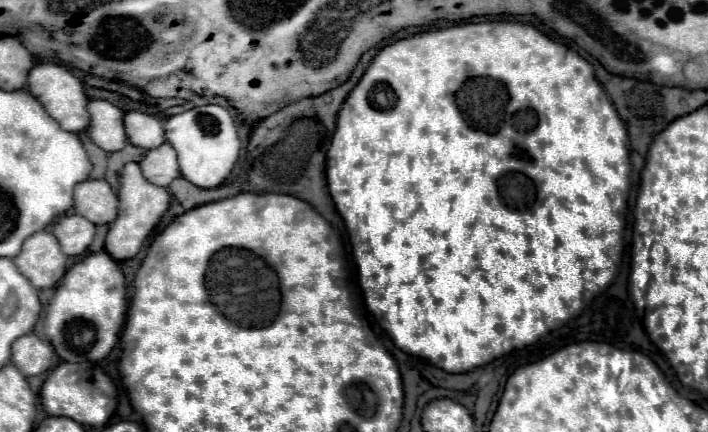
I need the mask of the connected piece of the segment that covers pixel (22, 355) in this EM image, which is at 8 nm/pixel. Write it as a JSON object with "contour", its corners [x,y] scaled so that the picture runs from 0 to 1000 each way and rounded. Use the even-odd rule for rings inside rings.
{"contour":[[[37,773],[17,796],[17,843],[25,847],[34,870],[51,870],[71,856],[73,824],[76,806],[71,792],[54,782],[51,773]]]}

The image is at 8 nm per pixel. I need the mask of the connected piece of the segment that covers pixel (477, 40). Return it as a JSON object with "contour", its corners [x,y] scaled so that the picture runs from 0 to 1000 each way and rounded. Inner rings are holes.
{"contour":[[[661,51],[636,65],[605,69],[545,106],[525,139],[511,185],[503,194],[503,204],[492,218],[489,236],[483,241],[483,255],[475,278],[475,306],[460,356],[463,440],[475,472],[475,486],[489,514],[489,532],[506,611],[508,667],[514,671],[517,708],[528,727],[537,759],[554,782],[554,792],[568,815],[607,833],[627,861],[653,866],[664,861],[667,852],[686,847],[695,833],[720,819],[723,810],[734,810],[754,796],[768,773],[791,759],[797,745],[811,736],[811,727],[822,718],[822,690],[828,671],[845,676],[859,662],[859,653],[870,634],[870,611],[879,588],[881,486],[890,435],[887,412],[893,394],[884,329],[884,292],[876,278],[867,245],[862,241],[853,204],[842,190],[836,153],[811,116],[777,93],[749,56]],[[718,218],[720,241],[715,248],[715,278],[715,259],[698,259],[698,250],[712,245],[718,236]],[[729,338],[740,343],[743,361],[749,366],[723,366],[723,343]]]}

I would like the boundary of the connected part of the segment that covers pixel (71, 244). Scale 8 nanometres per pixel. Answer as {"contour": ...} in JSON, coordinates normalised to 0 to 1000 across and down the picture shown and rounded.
{"contour":[[[110,495],[85,500],[76,519],[76,546],[82,551],[88,583],[93,593],[113,593],[124,579],[133,551],[133,519]]]}

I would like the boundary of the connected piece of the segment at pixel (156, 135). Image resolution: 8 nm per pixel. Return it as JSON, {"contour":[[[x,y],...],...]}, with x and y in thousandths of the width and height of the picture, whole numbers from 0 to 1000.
{"contour":[[[181,259],[175,269],[175,292],[178,292],[181,324],[203,347],[223,343],[229,329],[234,329],[232,287],[220,269],[203,259]]]}

